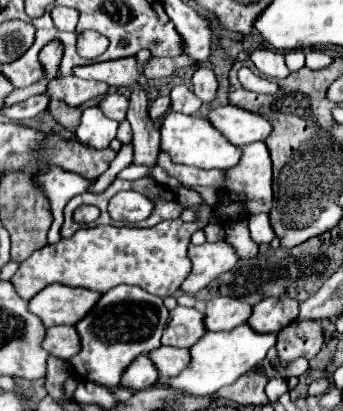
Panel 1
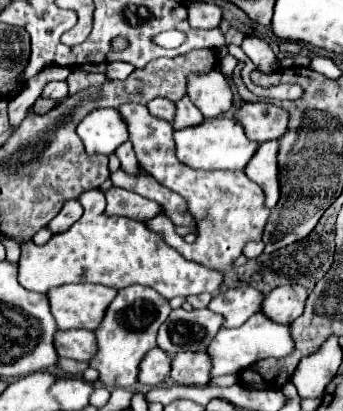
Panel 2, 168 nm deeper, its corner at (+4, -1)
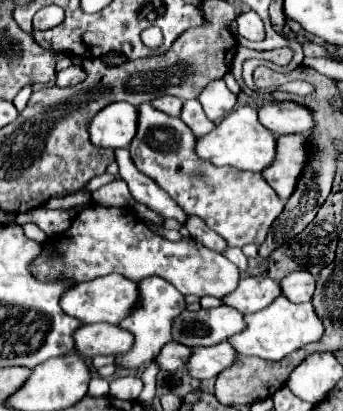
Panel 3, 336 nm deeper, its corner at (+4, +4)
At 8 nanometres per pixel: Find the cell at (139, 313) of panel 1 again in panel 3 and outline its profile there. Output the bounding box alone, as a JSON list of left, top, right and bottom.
[116,278,186,368]

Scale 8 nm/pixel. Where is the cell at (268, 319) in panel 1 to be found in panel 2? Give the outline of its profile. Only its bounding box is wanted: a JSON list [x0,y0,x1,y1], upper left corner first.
[262,285,308,325]

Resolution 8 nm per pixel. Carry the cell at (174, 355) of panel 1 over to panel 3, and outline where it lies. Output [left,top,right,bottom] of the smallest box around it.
[188,342,236,378]

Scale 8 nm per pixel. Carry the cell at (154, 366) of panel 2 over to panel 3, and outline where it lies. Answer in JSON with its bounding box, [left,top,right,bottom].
[158,342,192,370]

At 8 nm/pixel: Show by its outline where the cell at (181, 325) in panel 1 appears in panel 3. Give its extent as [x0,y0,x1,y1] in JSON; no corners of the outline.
[172,306,246,348]

